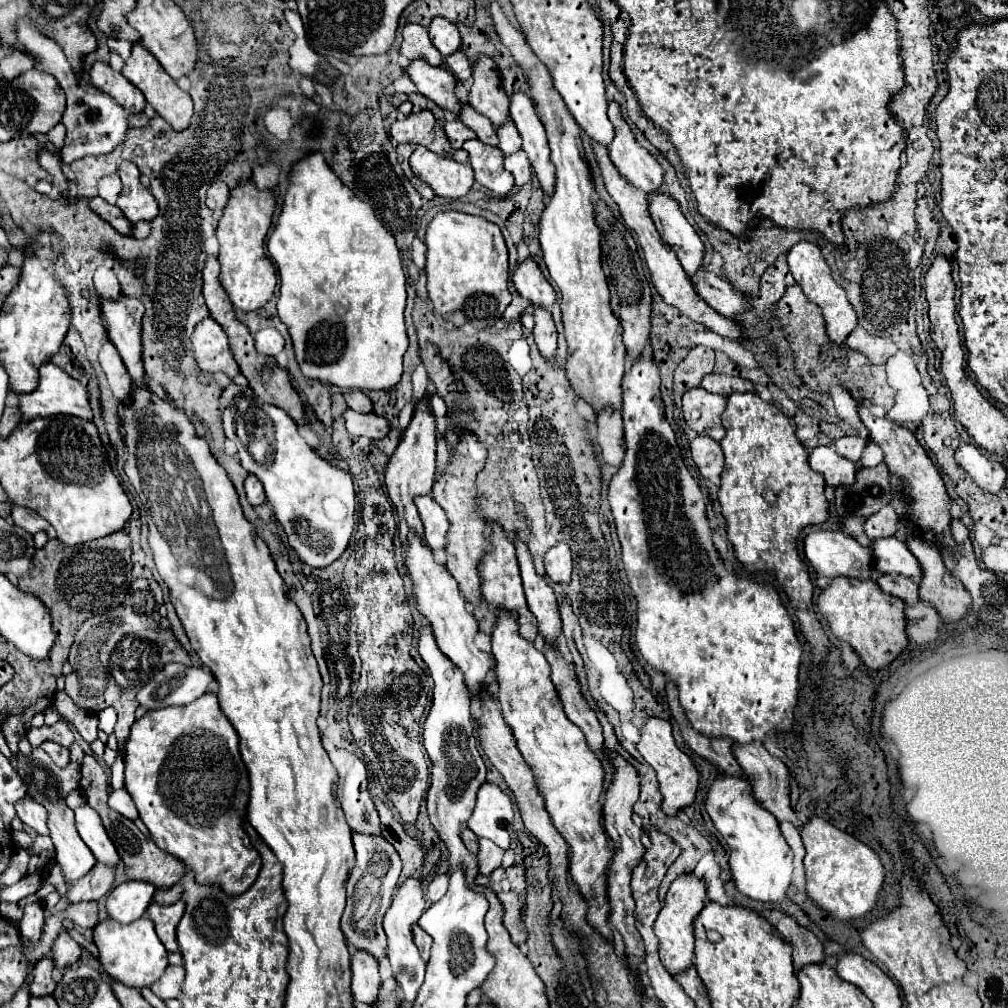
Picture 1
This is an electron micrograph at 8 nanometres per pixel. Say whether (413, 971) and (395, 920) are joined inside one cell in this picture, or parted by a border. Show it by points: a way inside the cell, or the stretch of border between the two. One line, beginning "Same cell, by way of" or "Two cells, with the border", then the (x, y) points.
Same cell, by way of (397, 947)

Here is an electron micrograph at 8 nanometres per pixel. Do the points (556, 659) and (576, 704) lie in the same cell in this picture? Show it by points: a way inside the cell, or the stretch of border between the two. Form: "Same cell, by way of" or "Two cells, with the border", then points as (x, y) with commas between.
Same cell, by way of (569, 682)

